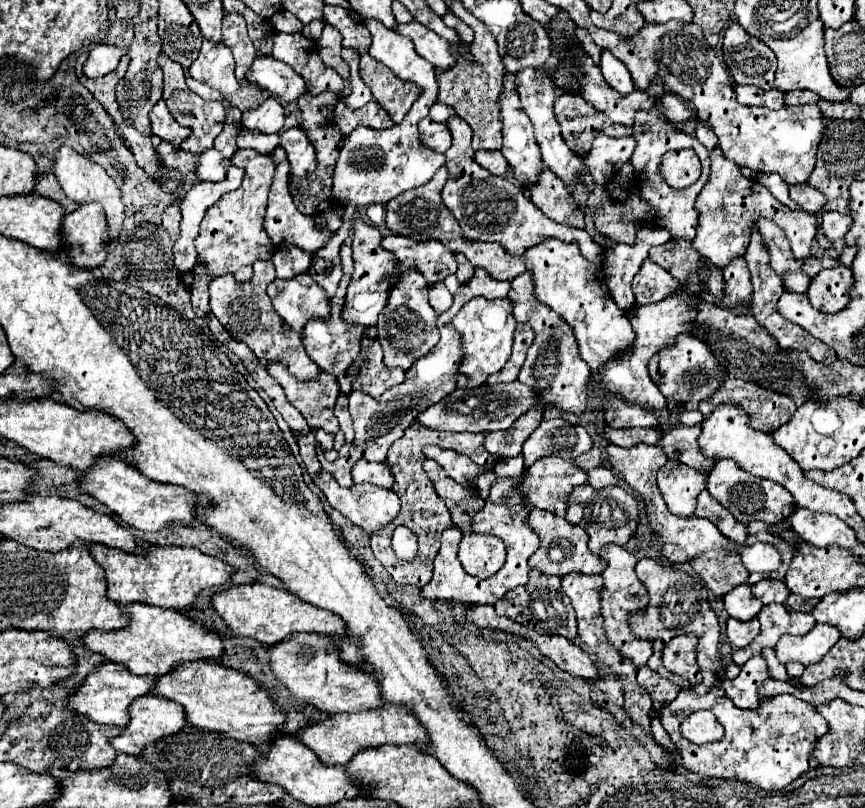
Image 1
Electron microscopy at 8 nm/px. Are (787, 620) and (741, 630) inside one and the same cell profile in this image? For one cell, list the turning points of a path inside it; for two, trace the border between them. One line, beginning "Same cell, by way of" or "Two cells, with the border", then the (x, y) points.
Two cells, with the border (734, 649), (741, 649), (742, 647), (747, 647), (759, 635), (760, 622), (758, 621), (758, 618), (756, 618)

